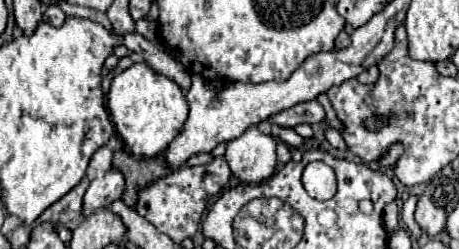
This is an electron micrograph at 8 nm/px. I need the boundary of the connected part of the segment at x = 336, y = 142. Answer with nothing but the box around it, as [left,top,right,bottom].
[325,128,349,150]

